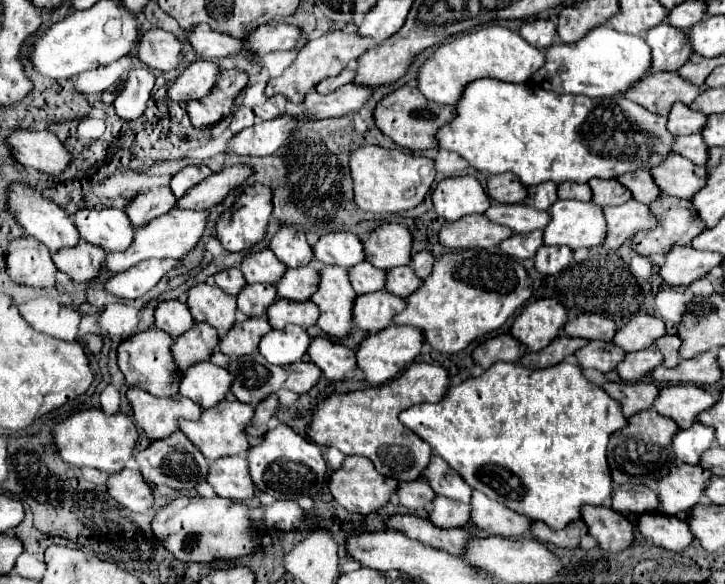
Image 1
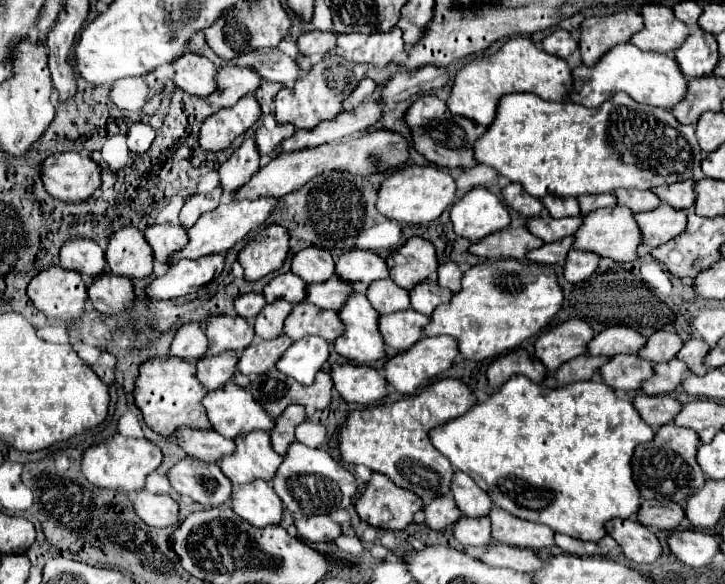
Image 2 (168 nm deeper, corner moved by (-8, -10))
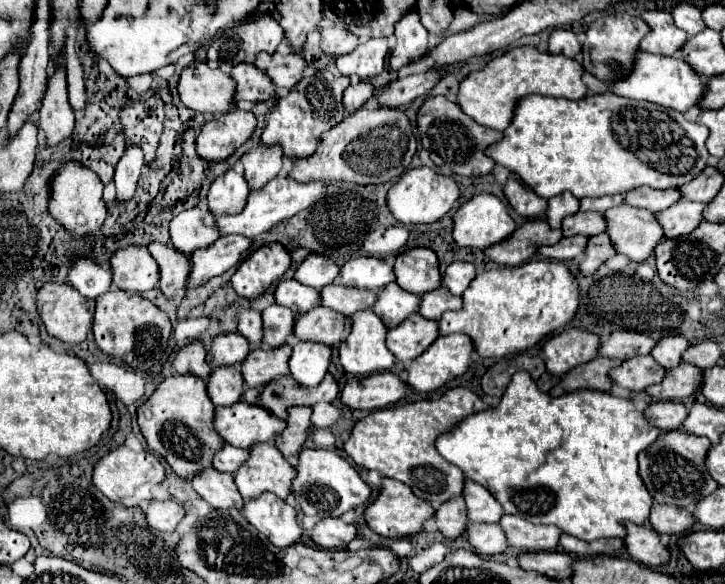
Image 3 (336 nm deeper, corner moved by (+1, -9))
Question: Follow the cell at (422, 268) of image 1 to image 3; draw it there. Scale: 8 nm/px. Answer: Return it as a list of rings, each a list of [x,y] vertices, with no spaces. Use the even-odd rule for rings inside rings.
[[[452,262],[444,276],[442,276],[442,284],[454,294],[454,296],[462,296],[462,292],[468,288],[470,280],[474,278],[476,270],[474,264],[470,262]]]

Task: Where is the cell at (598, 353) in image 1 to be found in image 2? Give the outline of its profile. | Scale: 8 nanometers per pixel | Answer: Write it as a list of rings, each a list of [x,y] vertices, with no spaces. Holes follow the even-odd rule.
[[[617,355],[599,371],[609,387],[623,391],[639,391],[653,373],[653,363],[641,359],[639,355]]]

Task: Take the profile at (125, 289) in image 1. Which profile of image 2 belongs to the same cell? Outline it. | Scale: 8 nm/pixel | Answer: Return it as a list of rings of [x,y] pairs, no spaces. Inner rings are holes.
[[[211,253],[211,255],[199,257],[199,259],[179,259],[171,265],[171,269],[163,277],[155,277],[151,281],[151,285],[147,287],[147,295],[151,299],[175,299],[175,297],[195,293],[195,291],[207,287],[211,281],[215,281],[221,275],[223,267],[225,267],[225,253]]]

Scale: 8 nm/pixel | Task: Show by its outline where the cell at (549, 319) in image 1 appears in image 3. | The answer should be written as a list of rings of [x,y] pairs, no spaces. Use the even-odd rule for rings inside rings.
[[[568,328],[550,336],[542,344],[542,358],[554,376],[566,374],[570,368],[590,362],[598,356],[600,338],[584,328]]]

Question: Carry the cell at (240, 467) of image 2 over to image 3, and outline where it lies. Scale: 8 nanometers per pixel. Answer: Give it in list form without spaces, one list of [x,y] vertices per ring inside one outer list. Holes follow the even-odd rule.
[[[262,442],[248,450],[248,462],[236,470],[234,482],[244,500],[262,492],[272,492],[286,500],[290,496],[290,482],[294,476],[294,468],[280,450],[270,442]]]

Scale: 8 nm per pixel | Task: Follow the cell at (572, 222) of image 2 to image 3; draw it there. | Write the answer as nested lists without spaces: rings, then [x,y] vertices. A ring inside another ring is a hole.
[[[576,212],[562,222],[562,236],[574,236],[574,234],[584,234],[584,236],[594,236],[604,232],[606,224],[602,214],[598,212]]]

